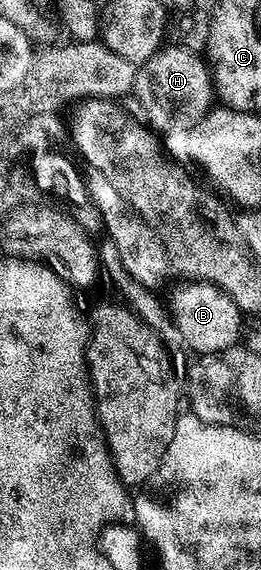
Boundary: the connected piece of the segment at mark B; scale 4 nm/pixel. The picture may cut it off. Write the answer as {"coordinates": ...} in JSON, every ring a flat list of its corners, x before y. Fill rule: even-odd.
{"coordinates":[[187,281,182,285,186,286,175,292,168,309,169,316,174,319,176,328,180,328,187,347,203,355,239,345,244,334,244,315,238,305,223,290,207,282]]}

